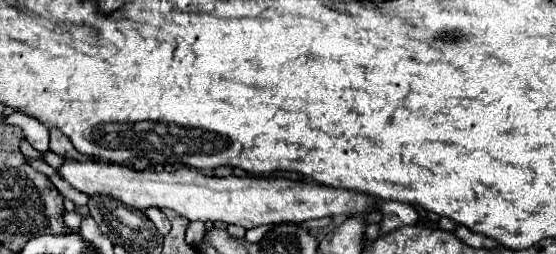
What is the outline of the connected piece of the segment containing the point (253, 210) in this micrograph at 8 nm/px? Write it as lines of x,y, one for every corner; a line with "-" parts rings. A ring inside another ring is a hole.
65,159
57,171
71,187
87,195
113,195
113,199
137,209
173,209
189,221
211,221
225,225
239,225
245,229
275,225
283,221
309,221
329,215
341,215
357,211
371,211
377,201
371,195
359,191
345,191
335,187
325,187
317,183
291,181
285,177
213,177
191,167
181,167
173,173
167,171
137,171
129,165
105,163
105,161
73,161

